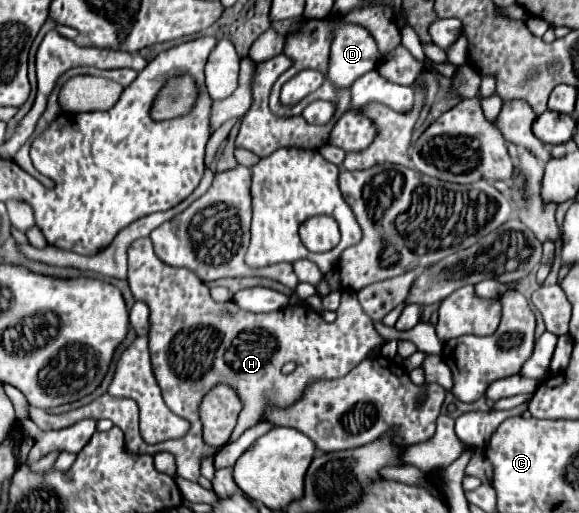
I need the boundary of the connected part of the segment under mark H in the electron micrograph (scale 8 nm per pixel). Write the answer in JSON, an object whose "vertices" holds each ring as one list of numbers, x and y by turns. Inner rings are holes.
{"vertices":[[140,238,128,248,128,284,134,298,146,302,150,308,148,348,152,370,164,402,176,416,190,422,190,430,178,440,146,444,138,430,138,404,128,398,112,398,110,394,102,394,82,408,56,416,28,406,28,416,42,430,68,428,84,418,108,418,124,432,128,450,136,454,156,454,162,450,174,454,176,476,190,482,200,478,200,460,220,450,202,442,202,426,198,418,198,406,204,394,218,382,232,382,244,402,240,422,230,438,230,442,234,442,244,430,258,424,258,418,266,406,264,402,272,400,276,406,286,408,302,396,302,388,306,388,311,381,346,376,370,352,380,350,386,342,374,330,372,320,364,314,354,292,346,292,346,296,342,296,334,324,326,324,308,304,288,304,268,314,246,312,234,302,214,302,208,286,196,278,192,270,172,268,160,262,152,250,150,238],[290,360,296,362,298,368,284,375,280,370]]}

